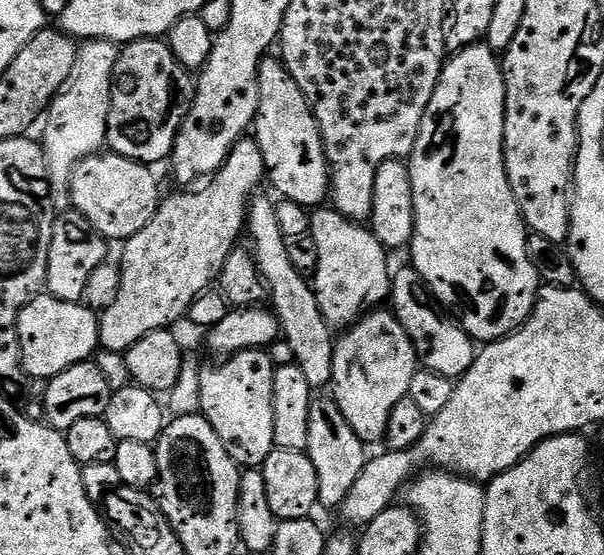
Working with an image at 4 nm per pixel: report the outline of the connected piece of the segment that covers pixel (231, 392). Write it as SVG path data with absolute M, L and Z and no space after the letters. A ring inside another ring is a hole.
M246 349L240 353L232 353L223 365L211 365L200 368L201 403L199 413L217 431L217 439L229 451L229 455L240 467L262 467L265 459L275 448L273 439L273 379L276 366L271 361L270 352L263 349Z

